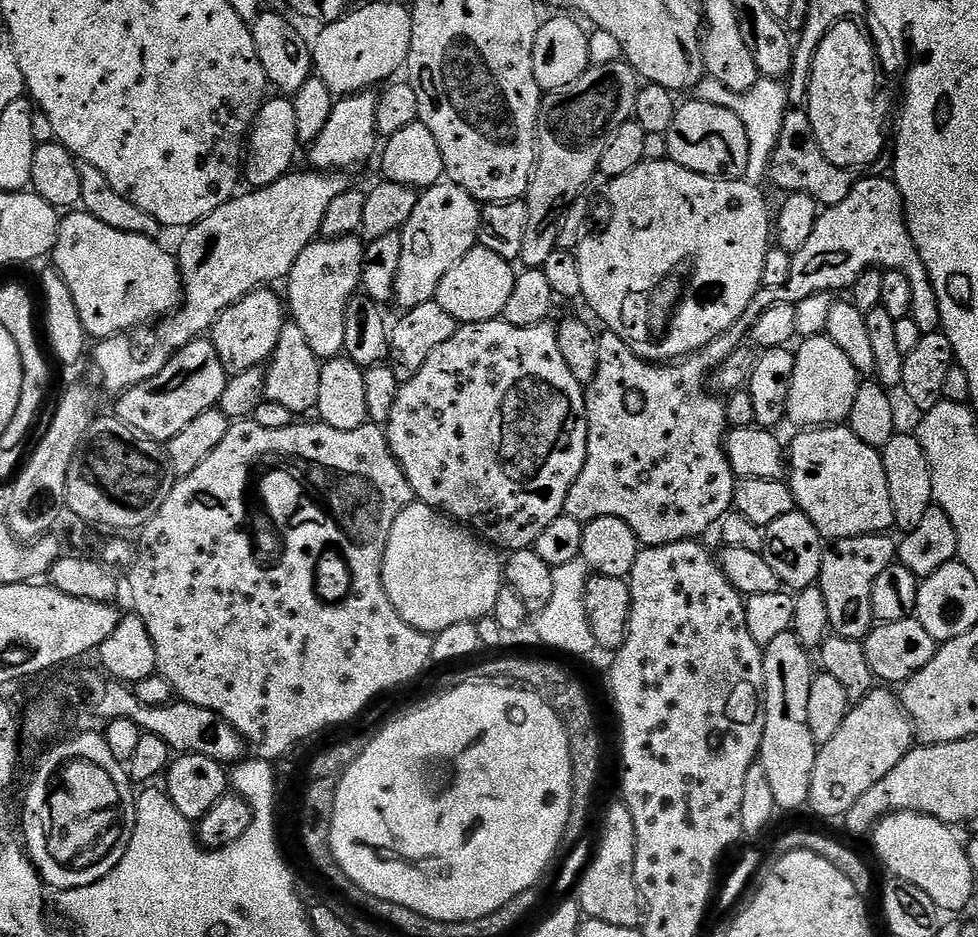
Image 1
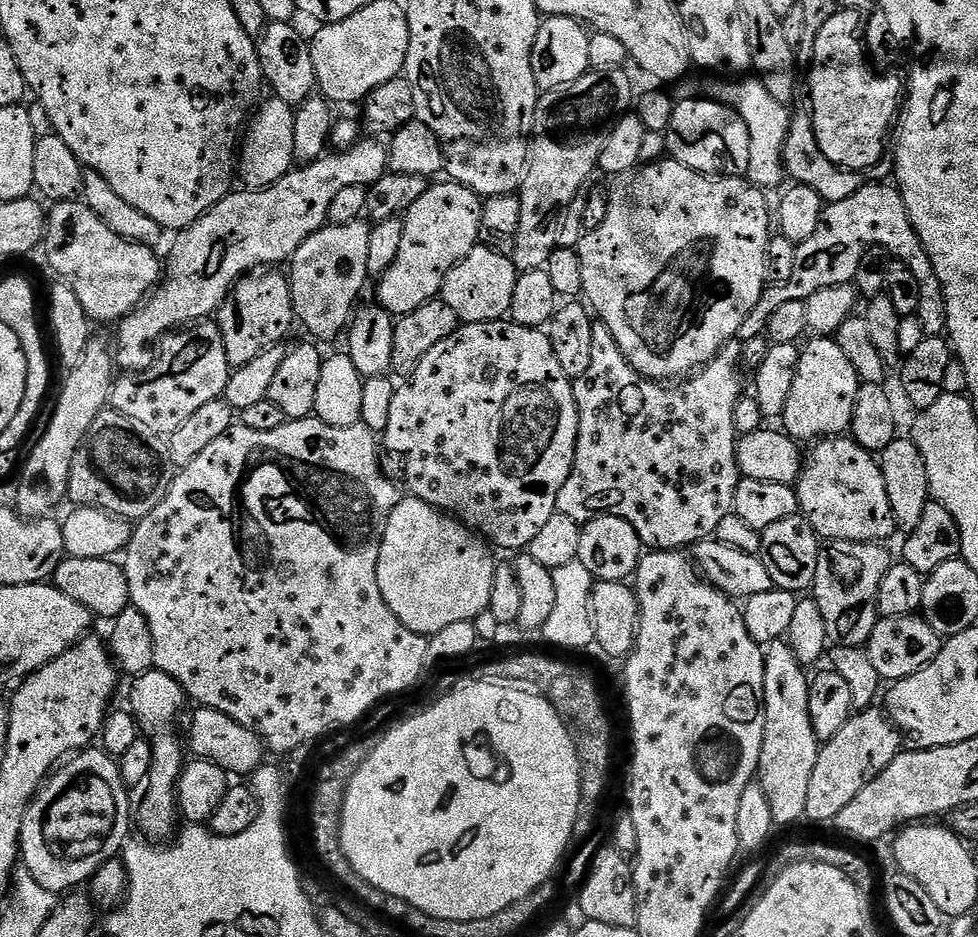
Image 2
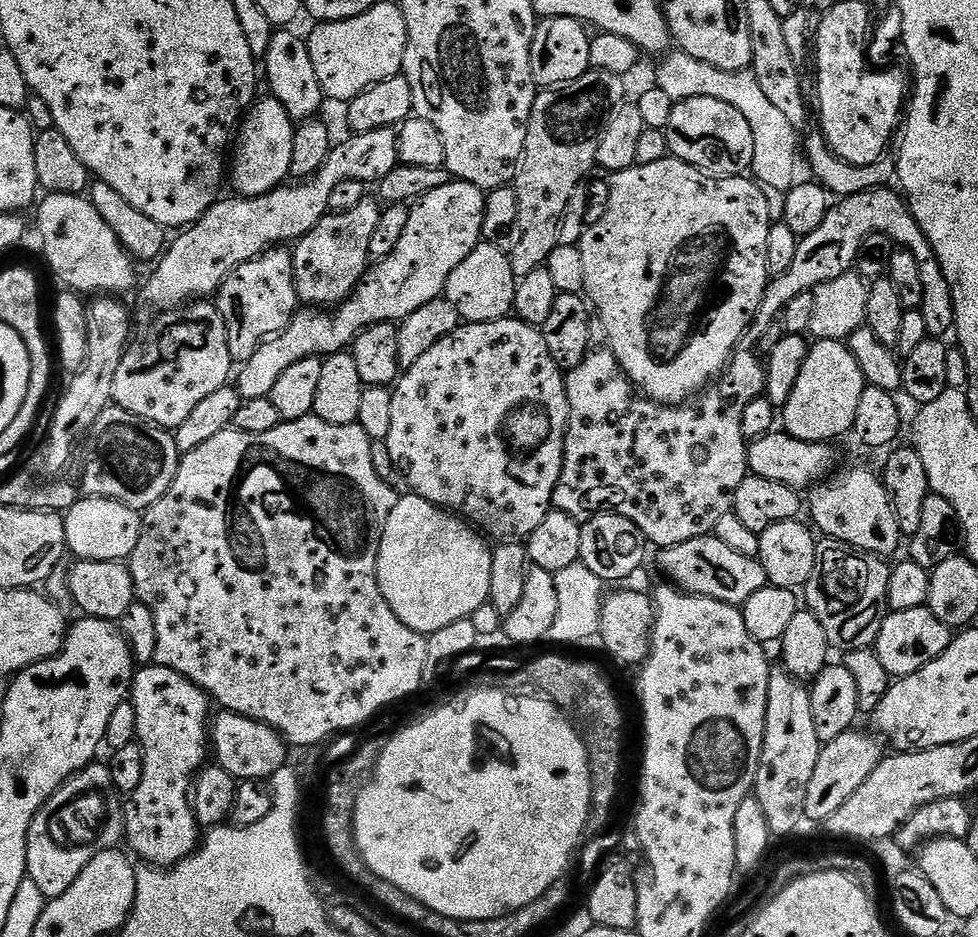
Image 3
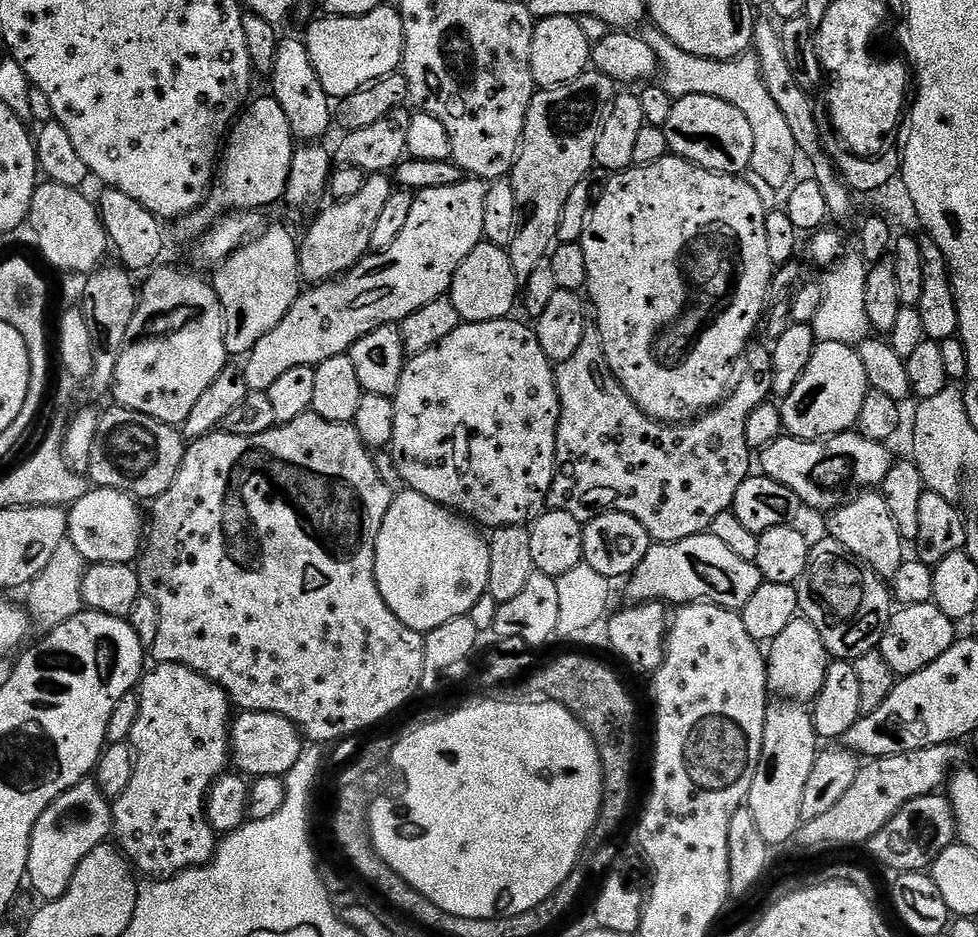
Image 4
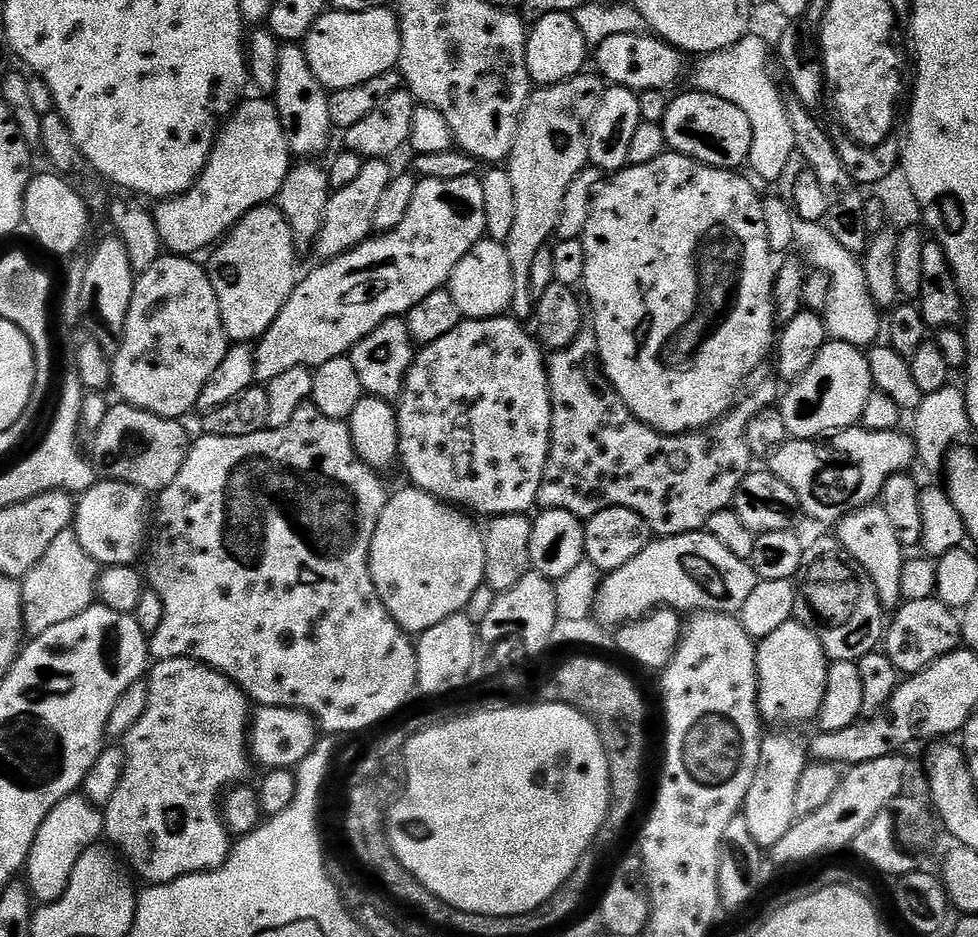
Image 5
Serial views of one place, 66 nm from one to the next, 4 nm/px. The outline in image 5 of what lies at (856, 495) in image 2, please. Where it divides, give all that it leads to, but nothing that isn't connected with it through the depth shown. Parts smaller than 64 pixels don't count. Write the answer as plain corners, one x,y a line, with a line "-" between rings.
879,503
867,504
856,512
844,517
834,528
835,539
851,556
860,563
860,568
870,574
870,582
874,582
874,590
878,590
878,598
885,610
895,610
904,600
902,594
902,566
906,559
906,549
898,542
898,534
894,534
894,526
886,510

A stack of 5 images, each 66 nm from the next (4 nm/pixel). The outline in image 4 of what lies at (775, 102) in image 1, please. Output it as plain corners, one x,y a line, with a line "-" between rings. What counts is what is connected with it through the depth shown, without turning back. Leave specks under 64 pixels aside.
641,27
638,35
651,46
662,76
664,72
662,86
665,90
674,98
694,94
722,98
722,102
730,102
730,106
742,110
742,114
746,114
746,122
750,122
750,130
754,130
754,158
750,169
751,175
756,175
755,179
765,189
766,187
787,189
794,180
792,171
796,168
796,160
798,161
798,149
790,125
778,110
774,98
770,98
770,94
766,91
766,82
762,82
762,70
758,66
756,55
745,54
735,56
732,60
715,60
686,54
686,50
674,46
670,38
663,36
659,28
647,27

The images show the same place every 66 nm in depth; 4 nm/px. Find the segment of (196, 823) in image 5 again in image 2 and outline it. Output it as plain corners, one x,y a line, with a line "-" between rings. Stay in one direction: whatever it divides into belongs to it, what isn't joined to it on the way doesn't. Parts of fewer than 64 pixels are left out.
155,670
135,677
132,684
132,705
130,711
140,723
140,731
152,742
153,762
150,774
143,789
144,797
138,800
138,828
152,842
168,842
177,831
178,805
176,803
176,784
180,780
180,771
184,769
185,761
172,760
182,752
182,740
176,737
176,719
186,705
186,697
182,686
170,678
170,674

